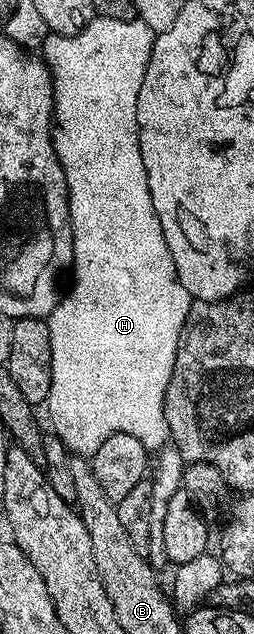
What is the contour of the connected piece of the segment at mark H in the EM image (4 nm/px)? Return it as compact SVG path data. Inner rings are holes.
M94 16L76 35L65 37L59 33L47 32L40 50L41 60L45 61L50 78L54 81L54 146L60 159L60 167L64 171L64 179L68 183L68 203L70 204L70 222L74 232L74 286L70 294L63 296L48 318L50 338L52 339L52 387L46 400L45 412L50 412L50 421L54 424L53 432L61 437L71 454L93 458L94 453L108 439L117 433L132 435L144 443L147 451L157 451L170 441L168 419L164 415L164 395L166 382L172 375L174 360L178 354L178 342L182 339L182 329L186 325L186 316L192 304L188 291L180 283L176 275L176 263L172 263L172 251L168 251L168 243L164 239L164 231L160 227L160 219L156 215L156 207L152 207L152 195L148 189L148 171L144 171L144 155L140 155L138 142L138 124L136 123L136 99L140 95L140 83L144 83L144 71L148 67L148 59L152 55L156 34L140 19L125 21L124 19L108 19Z

